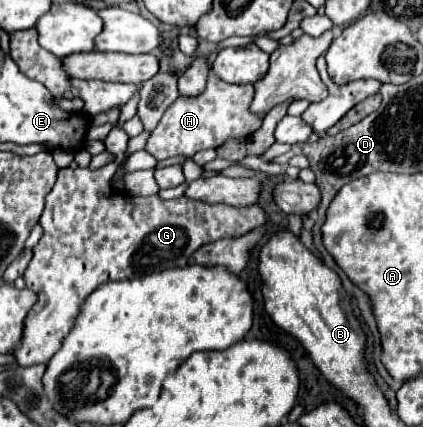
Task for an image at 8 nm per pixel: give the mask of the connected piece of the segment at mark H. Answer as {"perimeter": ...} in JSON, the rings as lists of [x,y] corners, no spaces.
{"perimeter":[[[209,73],[207,87],[203,89],[203,93],[195,97],[179,95],[167,107],[163,119],[149,135],[145,151],[149,151],[157,161],[163,161],[175,155],[193,157],[197,151],[217,149],[229,139],[243,141],[245,137],[253,135],[263,123],[263,115],[255,115],[249,111],[253,95],[255,95],[253,85],[231,85],[215,77],[215,73]]]}

